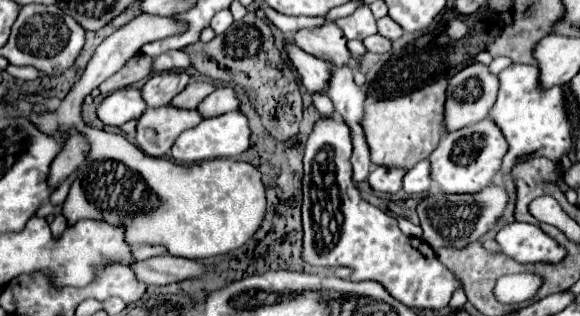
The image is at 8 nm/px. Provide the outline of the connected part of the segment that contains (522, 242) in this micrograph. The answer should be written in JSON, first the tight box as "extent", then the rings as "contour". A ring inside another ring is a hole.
{"extent":[496,222,564,262],"contour":[[[526,222],[506,224],[496,242],[502,252],[518,262],[558,262],[564,258],[564,248],[546,236],[538,226]]]}

